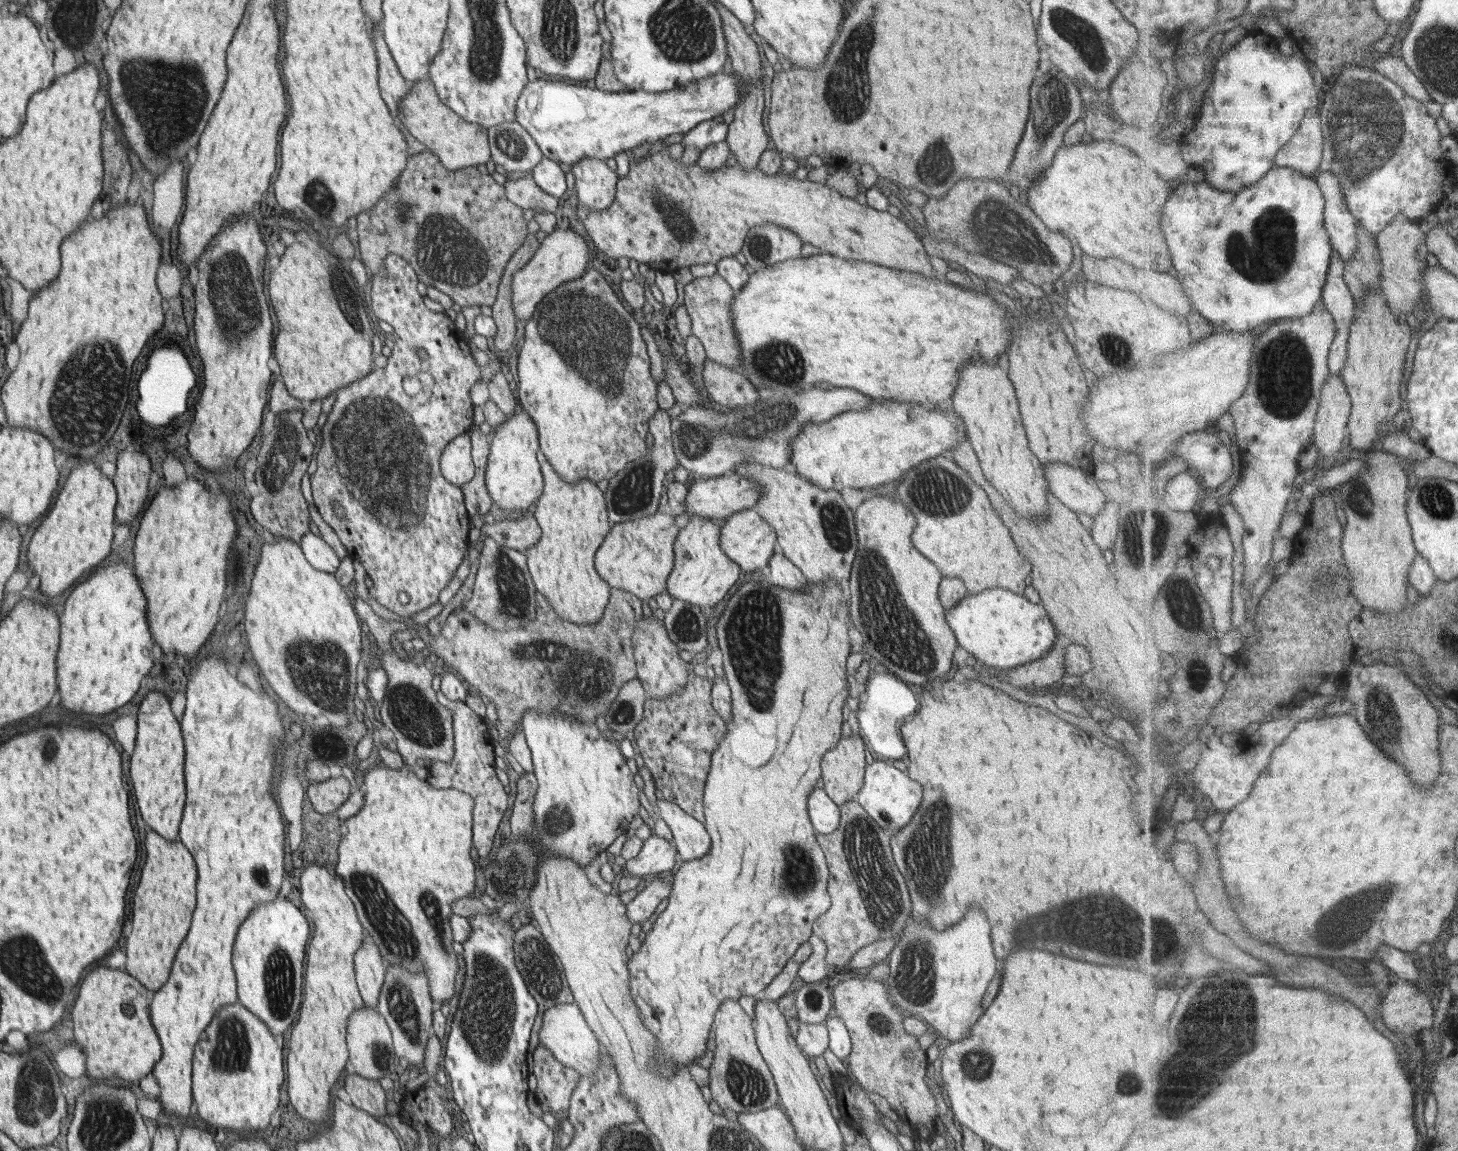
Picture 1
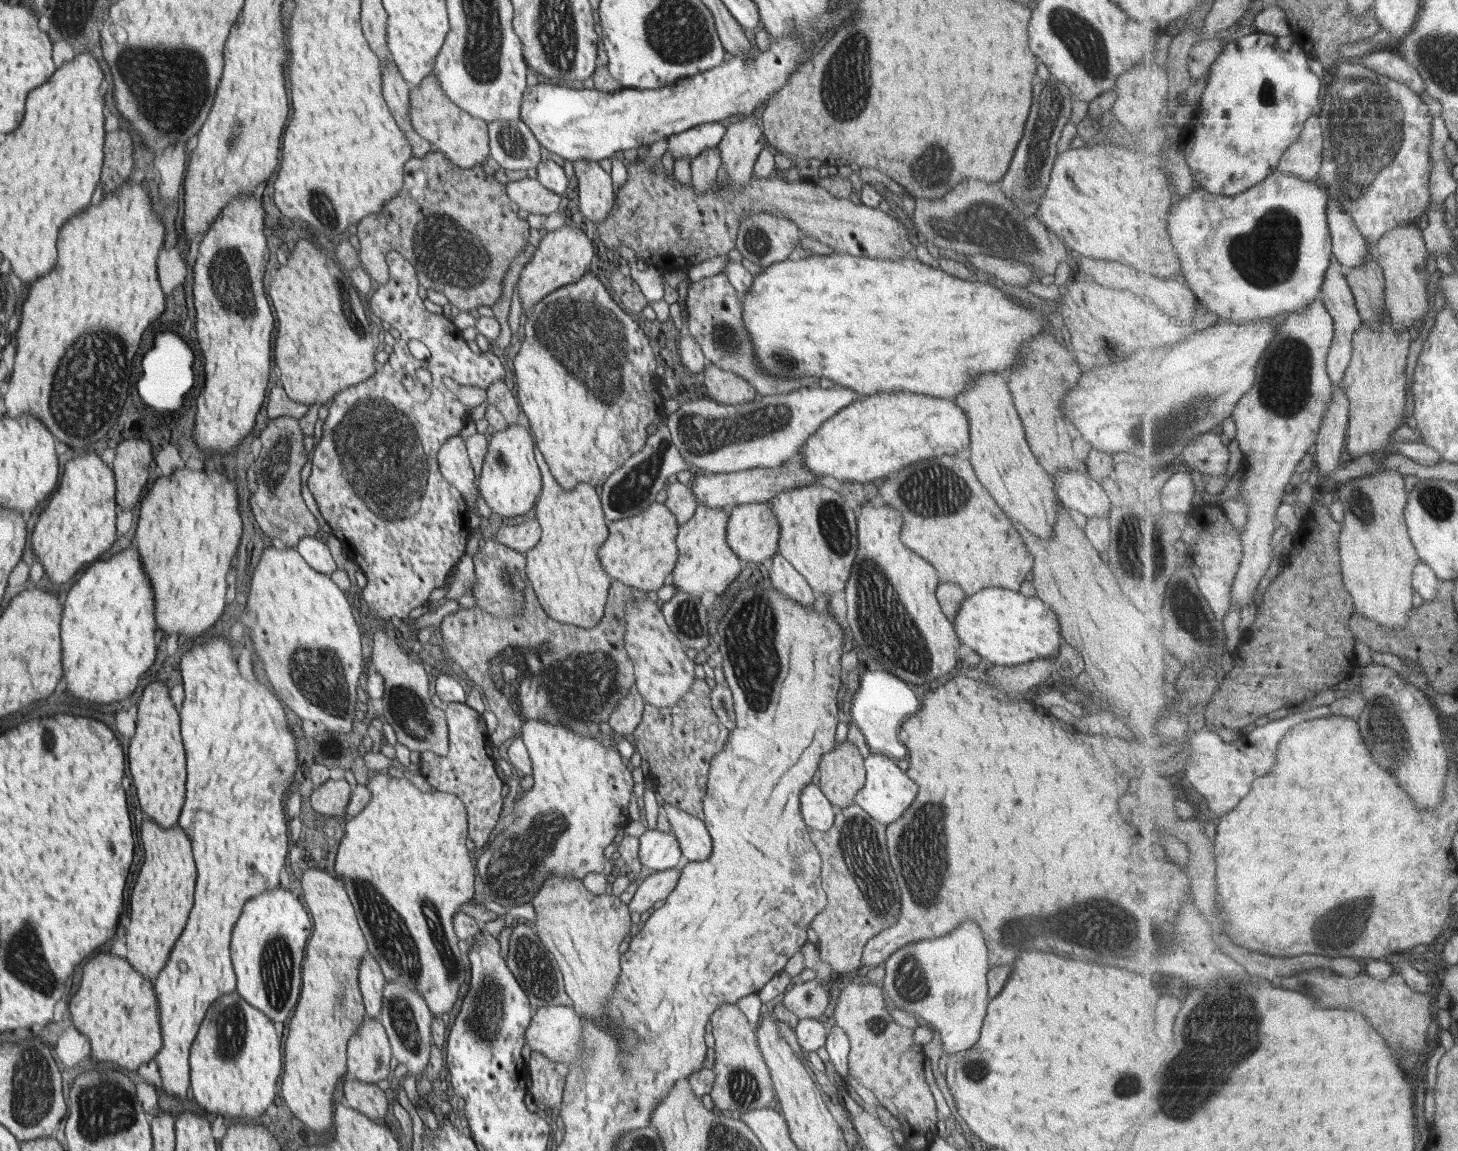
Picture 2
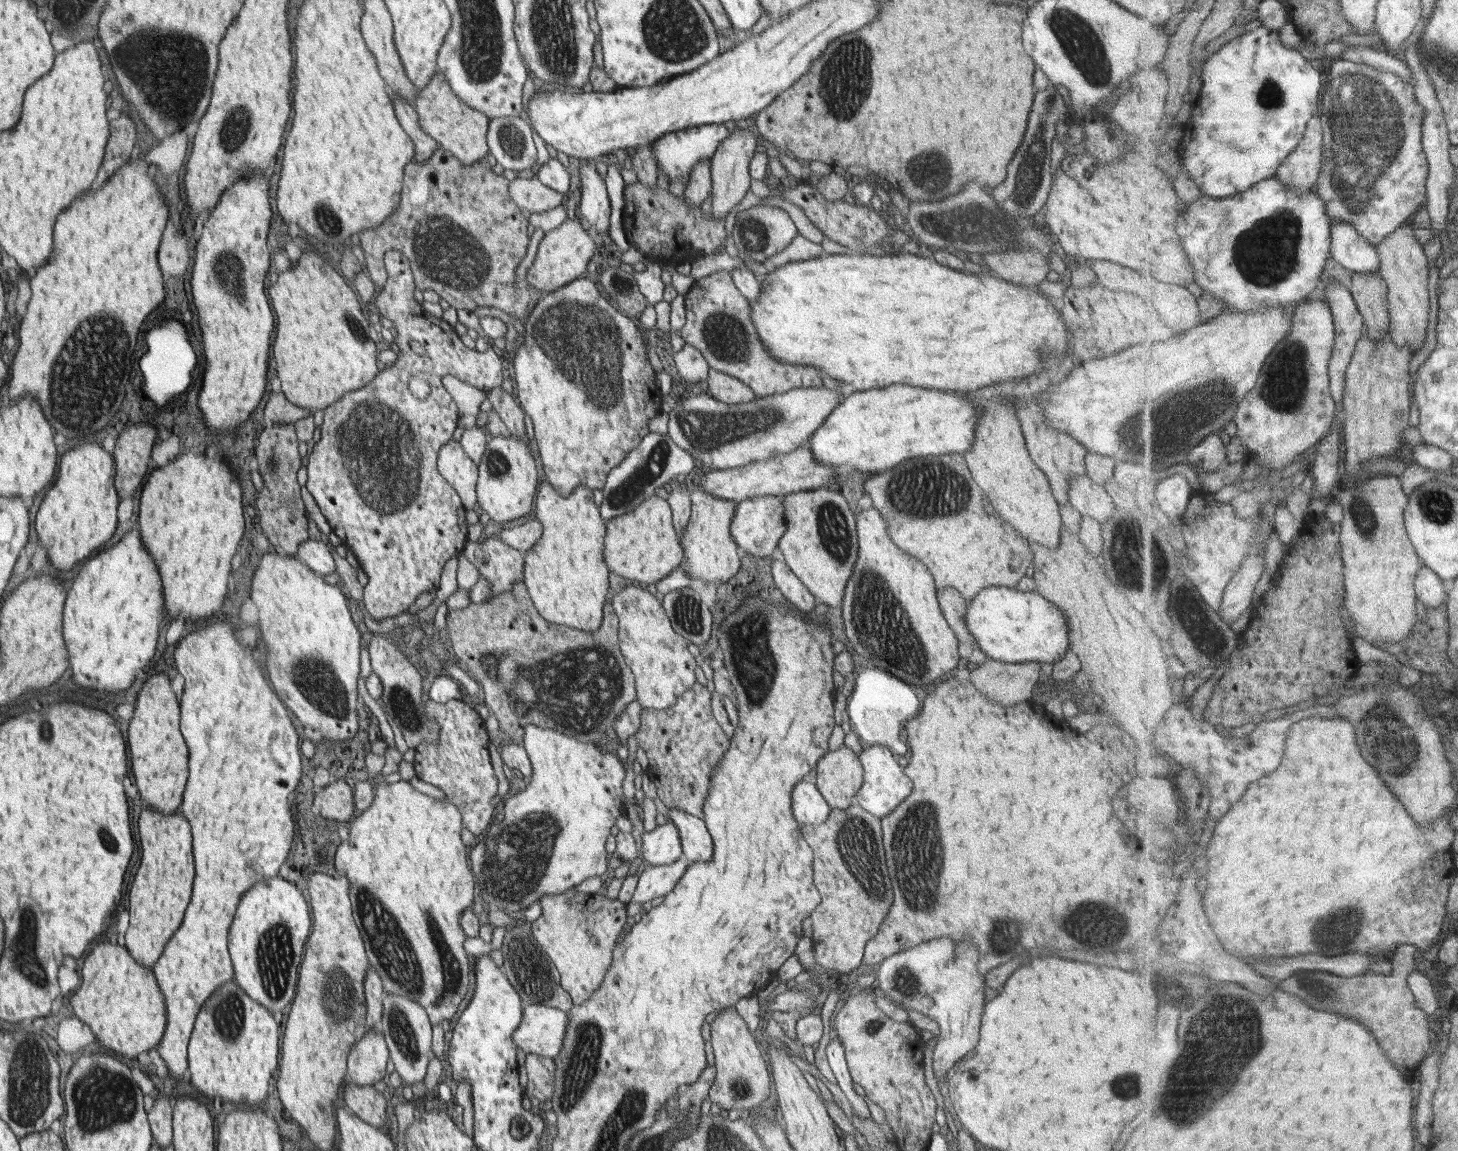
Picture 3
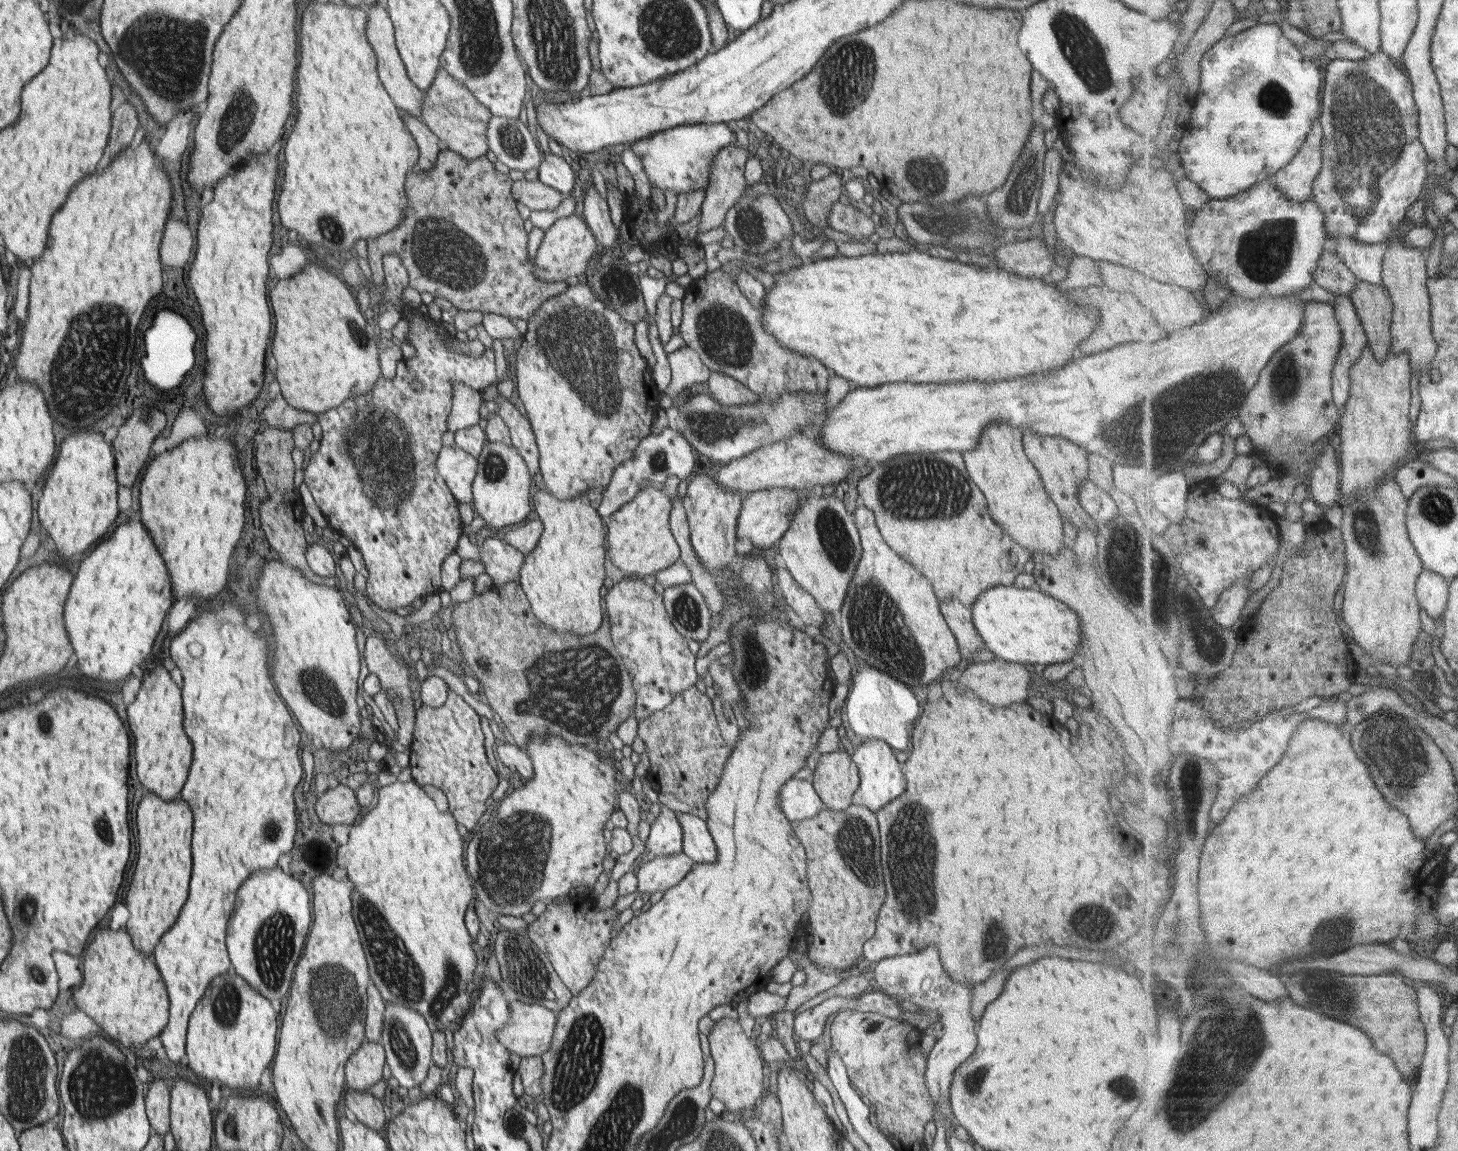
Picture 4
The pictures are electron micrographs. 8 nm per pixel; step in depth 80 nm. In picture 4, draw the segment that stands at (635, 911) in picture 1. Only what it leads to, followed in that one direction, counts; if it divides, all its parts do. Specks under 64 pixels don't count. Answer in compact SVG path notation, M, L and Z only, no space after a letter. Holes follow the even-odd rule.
M684 852L670 856L656 856L653 860L637 867L635 875L638 892L664 892L676 886L697 864Z

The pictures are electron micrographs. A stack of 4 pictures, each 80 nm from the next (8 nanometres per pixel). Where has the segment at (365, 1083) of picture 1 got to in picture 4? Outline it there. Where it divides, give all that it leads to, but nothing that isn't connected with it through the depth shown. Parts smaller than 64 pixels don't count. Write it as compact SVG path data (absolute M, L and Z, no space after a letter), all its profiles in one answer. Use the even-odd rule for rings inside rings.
M349 1089L344 1096L348 1113L355 1119L364 1123L368 1128L382 1132L386 1124L384 1103L375 1098L370 1090L357 1091Z

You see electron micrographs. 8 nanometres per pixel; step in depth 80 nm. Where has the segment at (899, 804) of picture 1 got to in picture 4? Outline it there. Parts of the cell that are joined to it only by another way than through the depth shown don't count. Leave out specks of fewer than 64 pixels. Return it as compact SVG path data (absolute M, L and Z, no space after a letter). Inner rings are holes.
M864 740L864 743L860 744L858 749L853 749L850 755L859 768L860 777L859 787L853 794L851 804L865 806L876 813L906 790L907 780L901 770L902 765L896 759L893 748L883 740Z

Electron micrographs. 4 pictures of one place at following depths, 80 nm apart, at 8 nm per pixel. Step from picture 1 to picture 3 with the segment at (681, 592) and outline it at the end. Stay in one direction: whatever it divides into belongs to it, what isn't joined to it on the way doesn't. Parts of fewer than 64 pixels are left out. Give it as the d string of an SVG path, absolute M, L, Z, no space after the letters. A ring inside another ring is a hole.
M693 480L691 485L691 515L684 532L679 536L679 543L683 548L683 559L686 559L684 571L692 580L718 582L722 588L722 585L740 569L740 558L736 553L738 546L730 532L731 520L738 502L712 496L696 485Z

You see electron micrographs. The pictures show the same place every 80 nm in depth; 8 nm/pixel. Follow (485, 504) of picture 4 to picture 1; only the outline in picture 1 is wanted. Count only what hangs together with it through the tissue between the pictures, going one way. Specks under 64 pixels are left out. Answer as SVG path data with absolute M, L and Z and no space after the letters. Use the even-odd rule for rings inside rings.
M524 411L512 415L493 430L492 444L489 448L485 483L493 502L496 502L510 515L518 510L526 510L543 493L543 474L537 459L539 434L537 424Z

